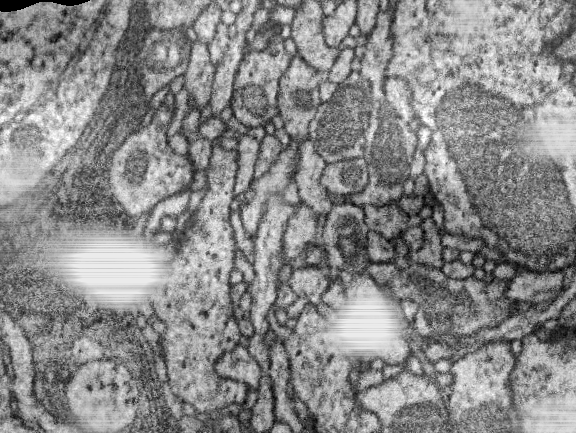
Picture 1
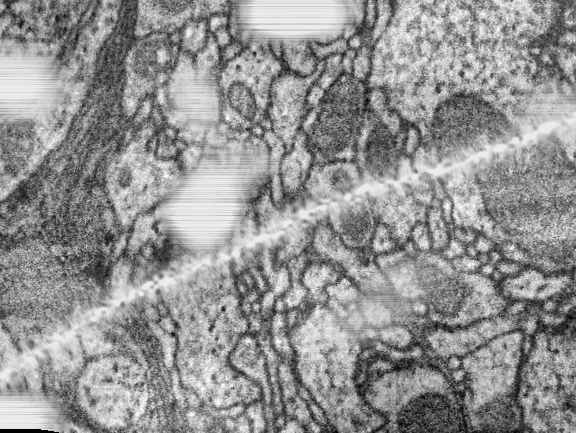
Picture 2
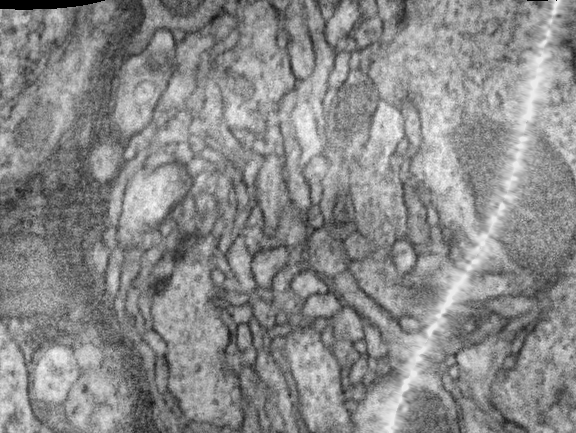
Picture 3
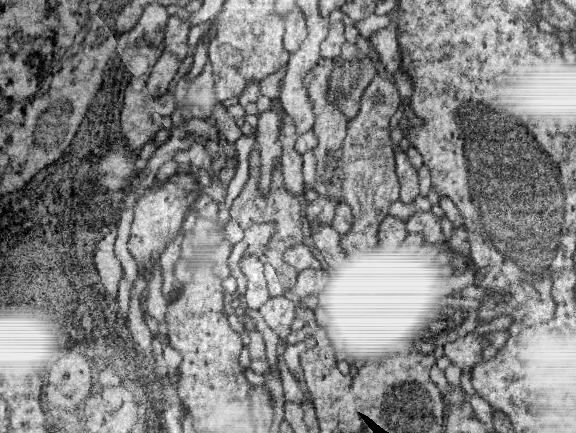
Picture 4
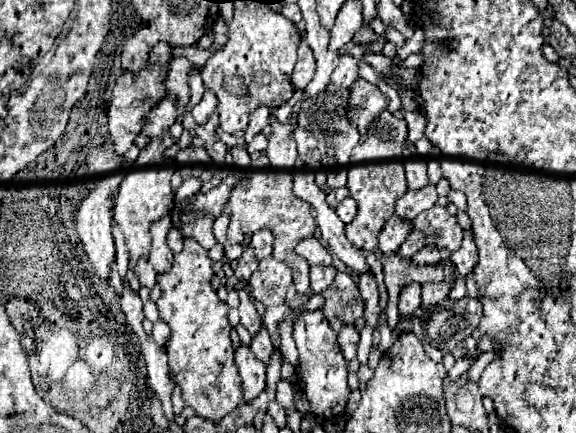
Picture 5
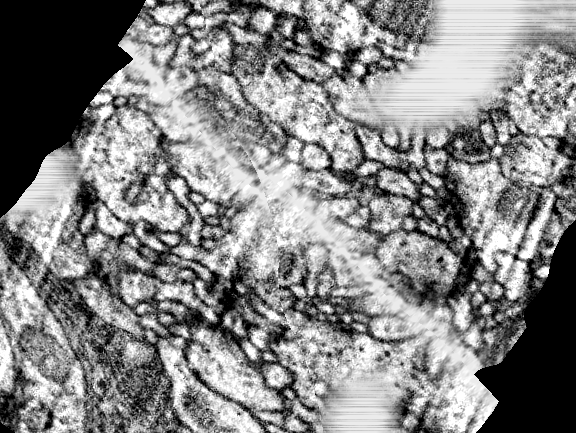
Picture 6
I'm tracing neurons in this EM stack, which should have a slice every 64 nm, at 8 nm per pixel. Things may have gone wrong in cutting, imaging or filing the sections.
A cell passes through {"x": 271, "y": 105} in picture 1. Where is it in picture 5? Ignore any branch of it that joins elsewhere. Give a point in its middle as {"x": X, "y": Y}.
{"x": 253, "y": 70}

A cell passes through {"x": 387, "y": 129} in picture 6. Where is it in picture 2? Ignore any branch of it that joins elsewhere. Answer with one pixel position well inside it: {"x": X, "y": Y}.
{"x": 455, "y": 249}

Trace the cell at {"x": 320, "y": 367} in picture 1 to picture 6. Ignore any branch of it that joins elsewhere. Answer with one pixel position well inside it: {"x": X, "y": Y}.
{"x": 432, "y": 267}

